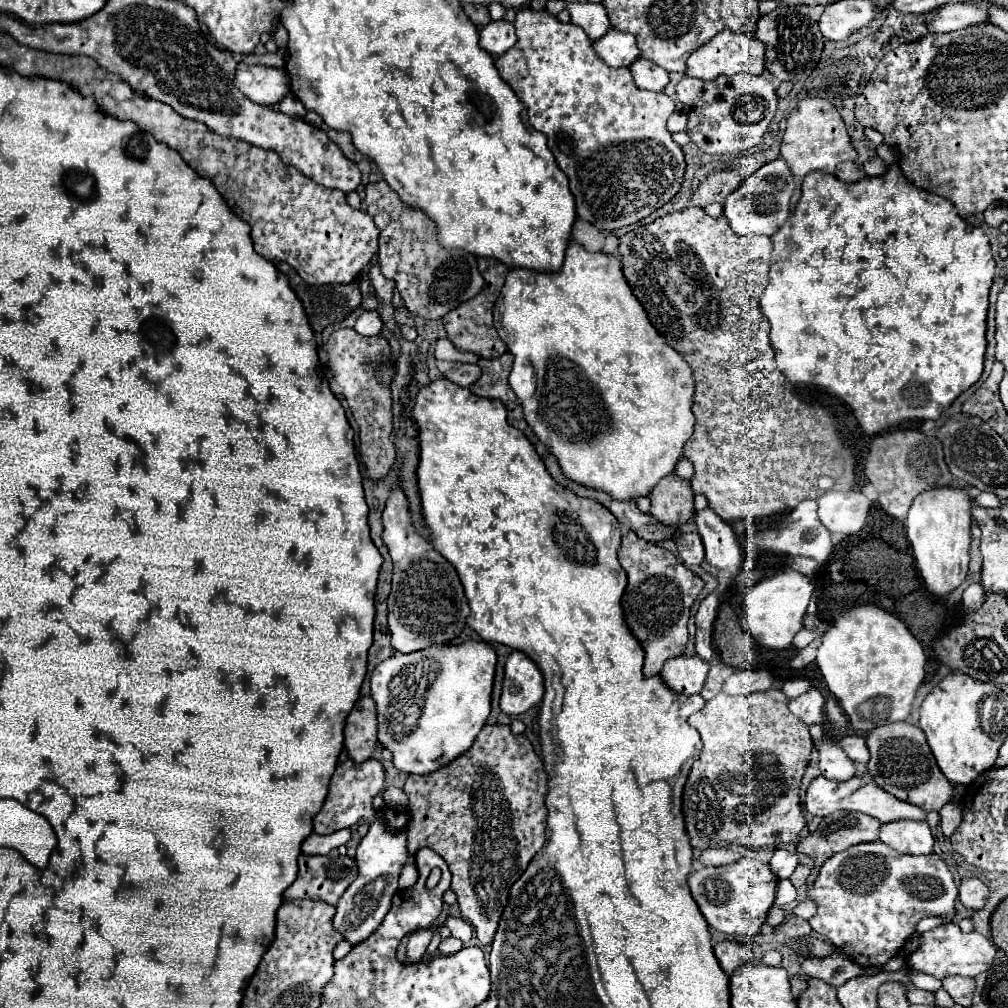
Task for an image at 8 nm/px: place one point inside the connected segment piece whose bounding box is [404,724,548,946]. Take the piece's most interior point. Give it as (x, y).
(484, 814)

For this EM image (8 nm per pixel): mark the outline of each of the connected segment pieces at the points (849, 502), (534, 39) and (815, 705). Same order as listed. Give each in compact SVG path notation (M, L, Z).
M830 490L820 496L820 522L830 532L856 534L868 516L870 500L862 492Z
M524 8L516 14L516 34L518 34L518 42L506 52L502 54L500 58L496 58L496 68L502 76L502 80L516 92L516 96L524 102L526 110L528 110L528 116L530 116L530 124L540 130L542 134L546 134L548 138L548 148L552 150L554 158L556 158L556 164L558 168L568 176L570 180L570 190L574 194L574 200L576 200L576 214L582 218L582 220L588 220L590 224L594 224L596 228L600 230L616 230L616 228L624 228L624 226L630 226L646 216L650 216L654 210L658 210L660 206L664 206L678 190L680 190L680 184L682 184L682 176L684 176L684 170L686 170L686 162L684 162L684 154L680 150L680 146L672 140L672 134L668 132L666 128L666 122L670 118L670 114L674 112L674 102L664 94L664 92L650 92L650 90L640 90L636 88L634 80L632 80L632 74L628 68L610 68L606 66L604 62L600 62L600 58L596 56L594 48L592 48L592 42L590 38L584 34L584 30L580 30L580 26L576 24L564 24L560 22L556 16L552 16L550 12L546 10L530 10L530 8Z
M812 688L810 692L798 696L798 698L788 698L790 710L808 726L814 722L822 722L822 708L824 708L824 698L822 694Z

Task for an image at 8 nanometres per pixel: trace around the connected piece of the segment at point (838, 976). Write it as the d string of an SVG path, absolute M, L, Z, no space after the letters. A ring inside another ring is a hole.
M834 950L826 958L808 958L808 960L804 960L802 970L808 978L824 980L826 984L836 986L836 988L846 984L850 978L856 978L856 976L864 974L864 968L840 950Z

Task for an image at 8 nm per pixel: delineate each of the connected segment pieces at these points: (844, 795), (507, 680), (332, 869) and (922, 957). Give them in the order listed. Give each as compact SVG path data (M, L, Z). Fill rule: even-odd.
M822 774L816 776L808 790L806 790L806 798L804 798L804 806L810 814L832 814L836 810L856 810L856 812L864 812L868 816L874 816L876 820L884 822L892 822L892 820L902 820L902 818L910 818L910 820L926 820L926 812L920 810L914 804L896 800L894 796L890 796L888 792L884 792L880 786L876 786L876 782L872 782L866 776L854 776L846 782L834 782L824 778Z
M512 652L504 666L500 710L508 716L524 714L540 702L542 694L544 678L538 666L524 652Z
M298 856L298 878L284 892L284 900L314 900L334 906L340 894L356 878L356 862L350 856Z
M950 922L950 924L944 924L940 928L934 928L934 930L922 934L922 946L918 952L914 952L910 956L910 966L918 972L936 976L938 980L944 980L946 976L974 978L976 974L982 974L992 966L994 954L996 954L996 948L986 936L982 936L978 932L964 934L964 932L960 932L960 928L954 922Z

